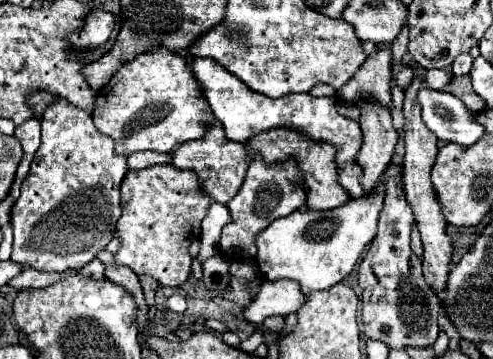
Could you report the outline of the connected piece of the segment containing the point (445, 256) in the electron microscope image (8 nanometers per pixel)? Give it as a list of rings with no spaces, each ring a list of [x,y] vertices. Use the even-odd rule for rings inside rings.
[[[413,71],[413,81],[405,90],[403,102],[403,114],[405,116],[405,159],[403,159],[403,189],[405,189],[405,197],[407,203],[413,209],[415,215],[415,223],[417,229],[421,233],[421,241],[423,241],[423,275],[427,285],[441,295],[445,291],[447,285],[447,275],[451,271],[451,241],[445,233],[445,219],[441,213],[441,205],[435,199],[435,191],[431,185],[431,167],[435,163],[437,157],[437,137],[433,131],[427,129],[427,125],[421,119],[419,113],[419,102],[417,94],[423,84],[423,77],[419,77]]]

